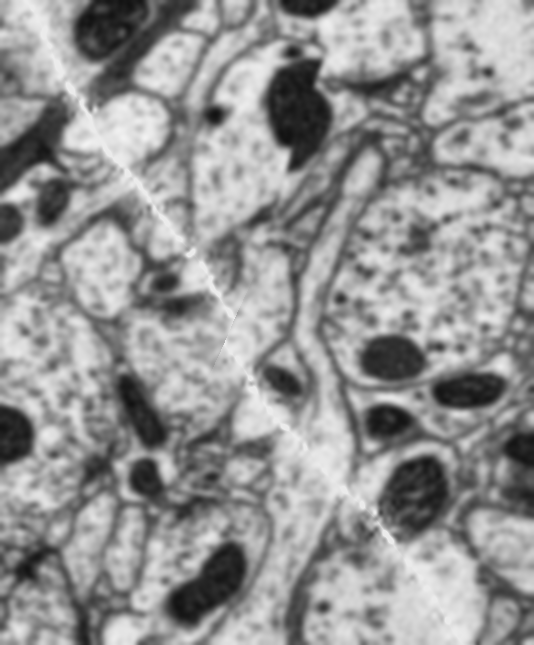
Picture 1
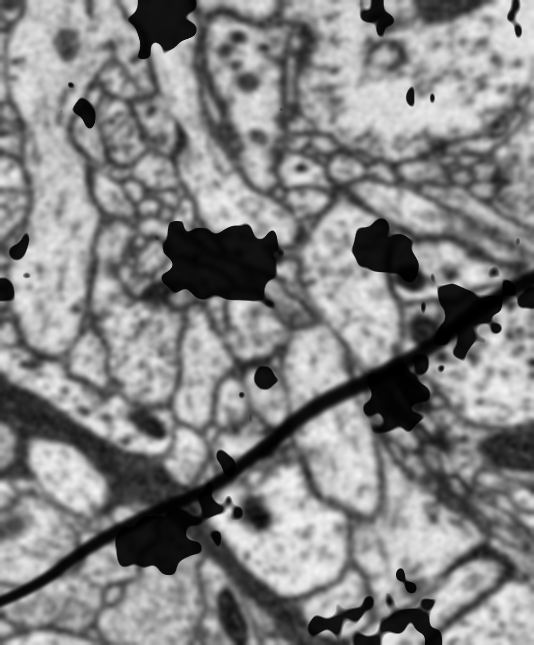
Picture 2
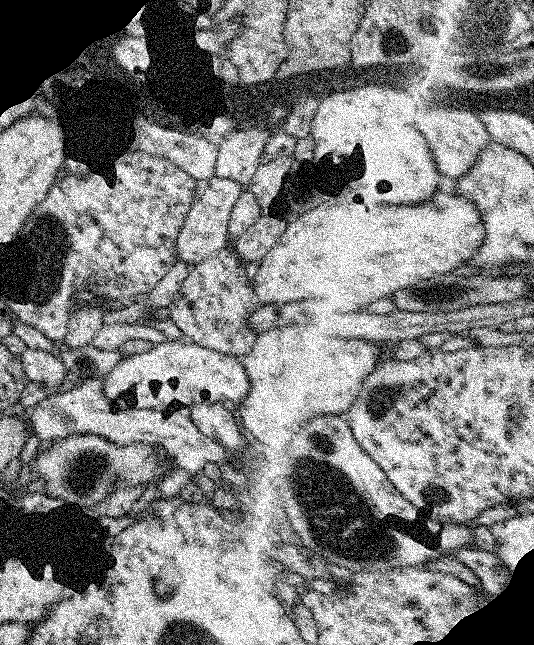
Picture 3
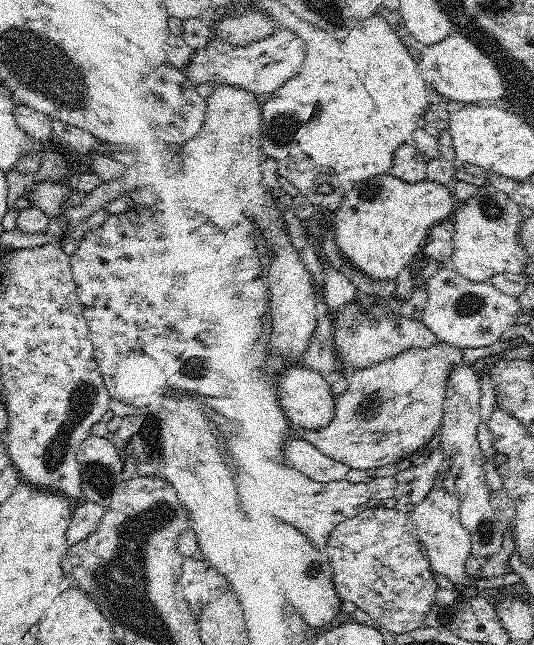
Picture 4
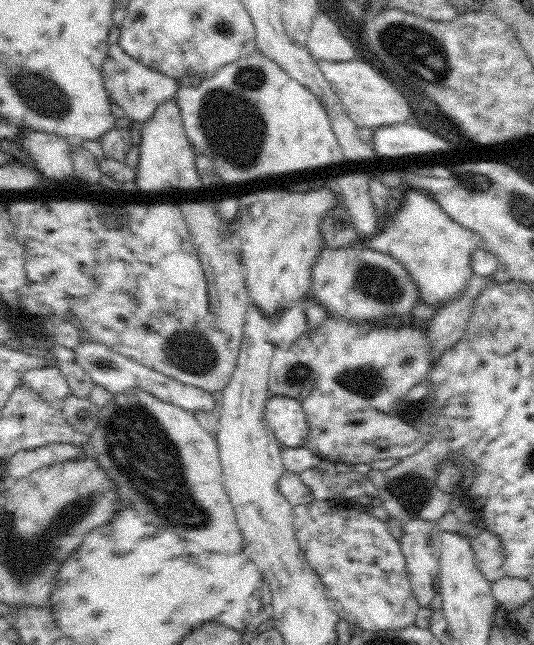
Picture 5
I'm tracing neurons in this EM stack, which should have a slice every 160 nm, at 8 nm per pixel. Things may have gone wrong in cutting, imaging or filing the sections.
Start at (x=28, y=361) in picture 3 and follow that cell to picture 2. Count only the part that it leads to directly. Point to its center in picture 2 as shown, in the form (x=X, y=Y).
(x=153, y=171)

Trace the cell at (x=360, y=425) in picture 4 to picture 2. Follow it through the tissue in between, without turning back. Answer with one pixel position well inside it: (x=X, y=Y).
(x=256, y=331)

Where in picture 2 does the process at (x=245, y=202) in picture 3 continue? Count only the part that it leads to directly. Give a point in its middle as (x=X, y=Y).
(x=230, y=406)

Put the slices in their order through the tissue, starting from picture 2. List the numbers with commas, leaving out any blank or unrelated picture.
2, 3, 1, 5, 4

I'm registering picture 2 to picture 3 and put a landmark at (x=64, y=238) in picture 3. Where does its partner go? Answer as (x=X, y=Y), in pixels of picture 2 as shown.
(x=92, y=291)

